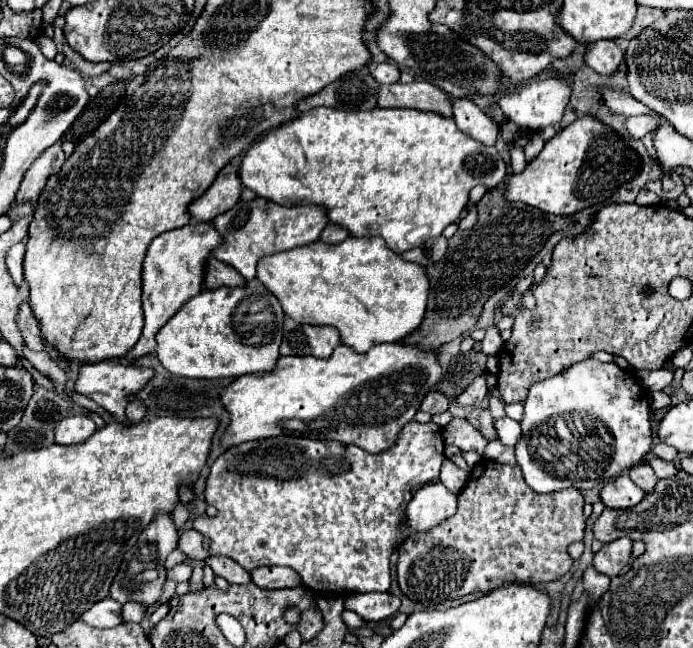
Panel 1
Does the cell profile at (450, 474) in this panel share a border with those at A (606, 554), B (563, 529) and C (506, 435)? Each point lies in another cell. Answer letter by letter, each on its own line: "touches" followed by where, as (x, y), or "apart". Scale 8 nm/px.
A: apart
B: touches (466, 483)
C: apart

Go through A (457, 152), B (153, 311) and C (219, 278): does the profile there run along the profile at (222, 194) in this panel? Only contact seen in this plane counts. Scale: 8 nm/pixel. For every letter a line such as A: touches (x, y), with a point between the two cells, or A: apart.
A: touches (238, 174)
B: touches (202, 221)
C: apart

